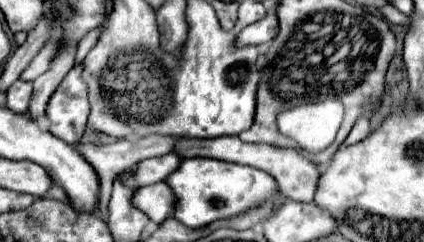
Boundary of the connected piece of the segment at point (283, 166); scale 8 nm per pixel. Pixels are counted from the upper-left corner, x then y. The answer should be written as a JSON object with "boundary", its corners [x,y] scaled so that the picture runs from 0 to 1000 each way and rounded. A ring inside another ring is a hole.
{"boundary":[[[526,562],[526,570],[498,570],[498,579],[422,570],[417,595],[413,595],[413,628],[432,636],[432,653],[460,653],[460,645],[512,653],[512,661],[583,678],[583,686],[601,686],[611,702],[625,702],[653,744],[663,802],[672,818],[686,818],[686,826],[700,826],[700,835],[738,835],[743,777],[748,777],[748,752],[752,752],[752,727],[757,727],[752,686],[729,669],[696,612],[658,612],[658,603],[639,603],[639,595],[578,595],[559,562]]]}

